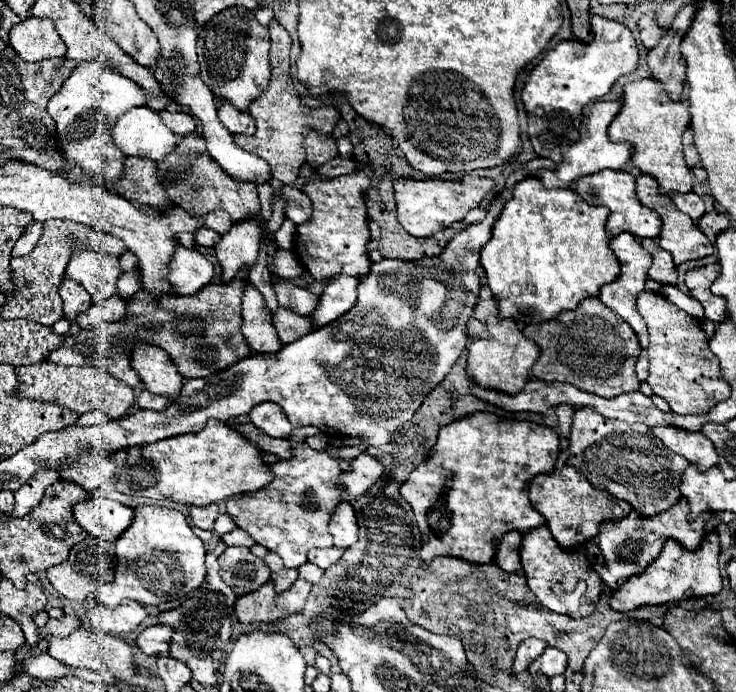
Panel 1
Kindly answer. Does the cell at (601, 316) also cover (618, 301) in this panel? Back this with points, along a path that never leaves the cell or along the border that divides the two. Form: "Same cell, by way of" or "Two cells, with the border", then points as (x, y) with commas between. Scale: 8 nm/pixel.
Two cells, with the border (598, 297), (602, 304), (616, 312), (625, 323), (632, 327), (632, 330), (637, 334), (641, 349)

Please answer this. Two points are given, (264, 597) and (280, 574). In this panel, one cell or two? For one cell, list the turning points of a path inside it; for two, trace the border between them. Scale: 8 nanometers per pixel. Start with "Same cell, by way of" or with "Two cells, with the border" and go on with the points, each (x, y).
Two cells, with the border (271, 581), (273, 587), (275, 588), (276, 594), (282, 595), (284, 592), (289, 591), (289, 589), (297, 582), (297, 579), (299, 579)

